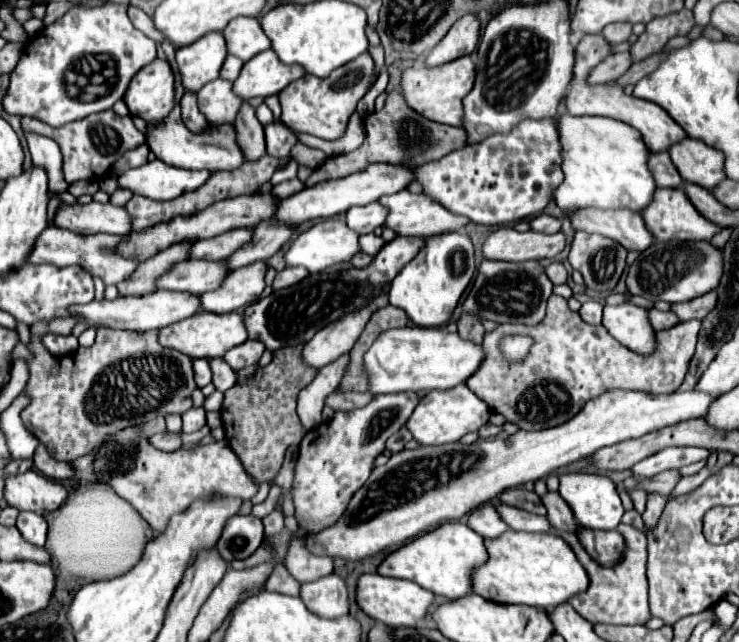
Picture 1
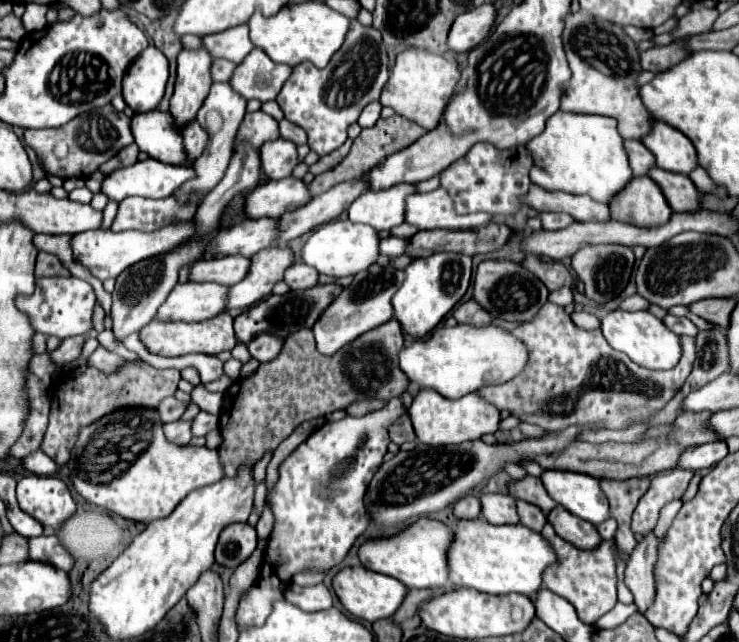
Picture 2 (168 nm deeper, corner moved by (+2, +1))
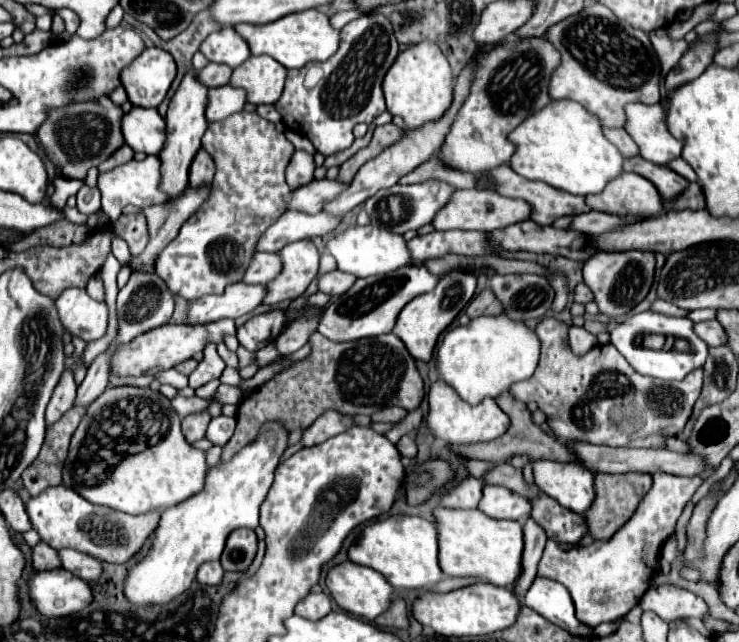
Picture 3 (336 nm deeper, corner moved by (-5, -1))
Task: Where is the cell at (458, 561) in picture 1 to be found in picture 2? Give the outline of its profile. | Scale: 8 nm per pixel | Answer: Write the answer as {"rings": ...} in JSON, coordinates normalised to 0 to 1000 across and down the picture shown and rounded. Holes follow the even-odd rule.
{"rings":[[[571,805],[536,836],[493,846],[484,864],[495,886],[533,899],[552,917],[601,917],[606,911],[606,855],[612,849],[612,840],[612,821],[598,812]]]}

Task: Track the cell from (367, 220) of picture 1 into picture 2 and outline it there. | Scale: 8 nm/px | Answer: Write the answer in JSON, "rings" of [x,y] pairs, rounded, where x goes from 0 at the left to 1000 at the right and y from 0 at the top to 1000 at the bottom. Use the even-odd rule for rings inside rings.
{"rings":[[[549,285],[522,298],[498,298],[471,322],[471,338],[476,347],[495,347],[509,360],[525,360],[547,347],[547,310],[555,301],[563,301],[563,291]]]}

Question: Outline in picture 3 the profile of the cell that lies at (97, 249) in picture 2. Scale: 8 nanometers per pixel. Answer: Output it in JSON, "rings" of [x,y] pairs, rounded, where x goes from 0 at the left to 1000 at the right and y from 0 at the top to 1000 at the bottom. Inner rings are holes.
{"rings":[[[334,173],[283,192],[272,226],[294,263],[286,307],[264,338],[248,347],[242,366],[221,388],[210,410],[210,422],[221,431],[231,456],[253,469],[264,469],[280,456],[302,456],[307,444],[329,435],[345,397],[350,363],[388,329],[383,319],[388,319],[388,301],[394,294],[386,285],[386,260],[399,238],[399,229],[383,207],[375,207],[367,188]]]}

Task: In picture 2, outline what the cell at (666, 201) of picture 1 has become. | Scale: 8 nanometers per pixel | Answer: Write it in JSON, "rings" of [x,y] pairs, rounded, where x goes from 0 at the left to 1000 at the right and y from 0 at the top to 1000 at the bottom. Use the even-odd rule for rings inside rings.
{"rings":[[[858,276],[828,316],[828,341],[858,354],[893,354],[909,341],[909,322],[880,276]]]}

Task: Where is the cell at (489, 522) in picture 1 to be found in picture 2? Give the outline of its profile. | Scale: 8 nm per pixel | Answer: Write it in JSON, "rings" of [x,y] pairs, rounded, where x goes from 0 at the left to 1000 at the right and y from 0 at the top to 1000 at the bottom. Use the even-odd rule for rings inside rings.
{"rings":[[[631,771],[628,777],[622,777],[622,780],[614,787],[614,802],[617,802],[617,808],[647,808],[650,799],[652,799],[650,777],[644,777],[641,771]]]}

